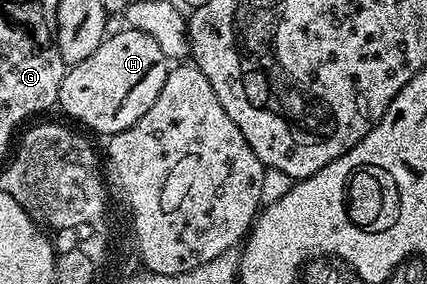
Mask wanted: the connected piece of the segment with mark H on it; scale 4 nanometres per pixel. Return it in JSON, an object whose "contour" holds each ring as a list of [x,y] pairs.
{"contour":[[[130,27],[123,31],[105,35],[86,62],[73,64],[64,73],[58,108],[73,116],[77,125],[85,124],[80,125],[85,129],[111,134],[134,126],[154,106],[154,98],[158,98],[168,77],[170,61],[162,46],[145,32]]]}

